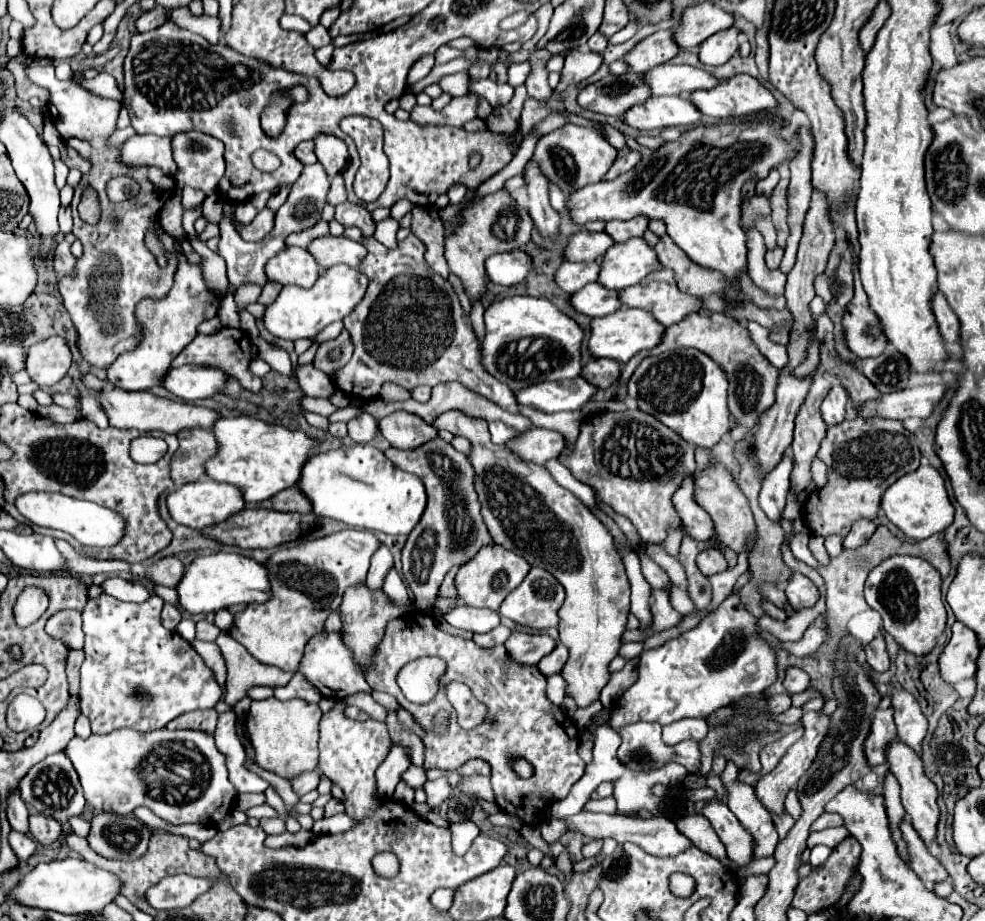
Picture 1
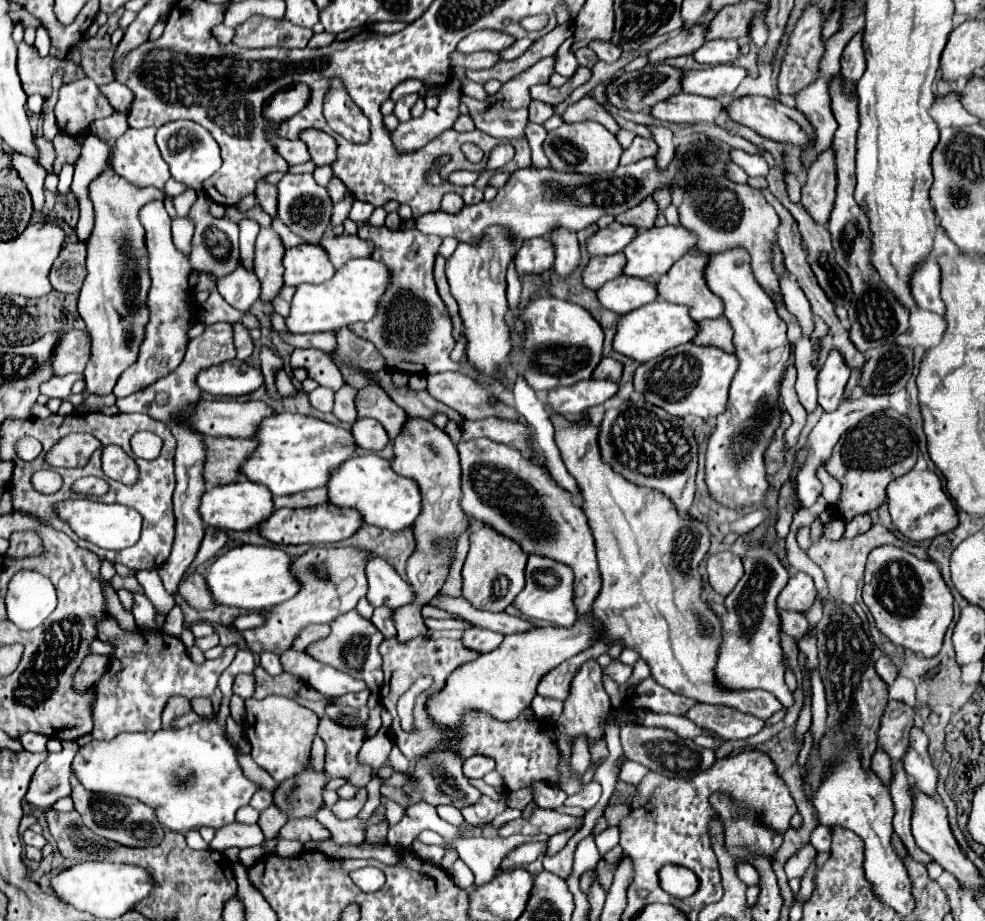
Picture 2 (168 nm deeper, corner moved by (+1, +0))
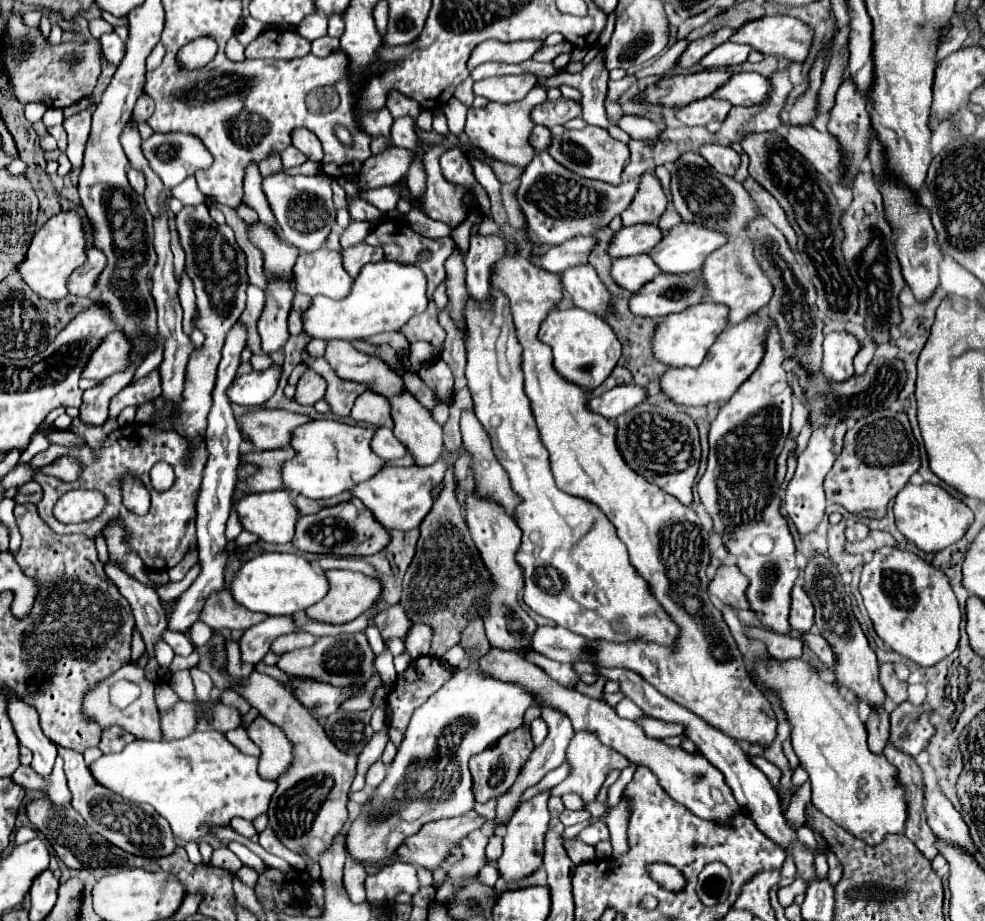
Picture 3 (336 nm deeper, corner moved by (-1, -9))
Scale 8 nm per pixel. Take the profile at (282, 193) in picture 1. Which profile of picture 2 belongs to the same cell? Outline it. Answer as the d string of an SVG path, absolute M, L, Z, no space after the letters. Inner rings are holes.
M260 179L256 183L255 194L258 203L260 203L260 207L268 215L276 215L276 187L270 185L266 179Z

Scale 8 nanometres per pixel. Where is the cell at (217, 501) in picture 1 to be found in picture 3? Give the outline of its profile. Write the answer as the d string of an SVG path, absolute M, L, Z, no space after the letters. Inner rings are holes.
M286 490L246 494L234 504L244 530L256 534L264 542L286 544L294 536L298 510Z

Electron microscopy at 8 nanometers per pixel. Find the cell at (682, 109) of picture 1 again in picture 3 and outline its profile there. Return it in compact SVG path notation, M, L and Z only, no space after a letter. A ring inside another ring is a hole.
M702 98L702 100L690 102L688 106L676 110L676 118L684 126L708 126L710 122L724 122L730 108L732 108L730 102Z

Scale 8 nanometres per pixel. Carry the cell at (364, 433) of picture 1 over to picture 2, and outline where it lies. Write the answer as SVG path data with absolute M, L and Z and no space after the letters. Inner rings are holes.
M356 419L352 427L352 435L356 439L356 445L368 451L382 451L388 445L388 433L376 419Z

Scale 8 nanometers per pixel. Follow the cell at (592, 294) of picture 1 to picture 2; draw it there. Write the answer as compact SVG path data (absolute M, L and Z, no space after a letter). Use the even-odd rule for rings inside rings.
M620 275L598 289L598 299L606 309L616 313L630 313L642 305L658 299L658 285L654 281L636 279L630 275Z

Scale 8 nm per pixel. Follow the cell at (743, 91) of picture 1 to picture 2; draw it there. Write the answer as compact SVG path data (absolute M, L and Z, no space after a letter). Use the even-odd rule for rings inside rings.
M746 95L746 97L734 99L730 105L726 105L726 111L728 111L730 119L754 129L764 139L772 139L772 141L784 143L784 145L794 145L800 151L804 151L806 147L810 147L814 143L814 129L812 129L810 121L804 117L804 113L786 107L786 105L782 105L776 99Z

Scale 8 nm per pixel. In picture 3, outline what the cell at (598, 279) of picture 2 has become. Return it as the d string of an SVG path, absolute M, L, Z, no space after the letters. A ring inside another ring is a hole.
M648 254L630 256L630 258L616 258L610 268L612 280L620 288L626 288L628 292L636 292L642 284L646 284L648 280L652 280L658 274L660 274L660 270Z

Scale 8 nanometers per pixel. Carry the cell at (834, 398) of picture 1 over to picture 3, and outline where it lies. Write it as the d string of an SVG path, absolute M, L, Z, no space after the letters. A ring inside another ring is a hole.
M830 332L824 338L822 372L832 382L848 380L854 374L852 358L860 350L858 340L848 332Z

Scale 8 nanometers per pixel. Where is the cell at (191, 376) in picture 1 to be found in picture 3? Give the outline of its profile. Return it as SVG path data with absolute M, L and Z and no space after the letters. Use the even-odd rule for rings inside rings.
M274 364L266 372L250 372L242 374L230 384L230 402L242 404L242 406L262 406L276 390L278 378L280 378L282 366Z

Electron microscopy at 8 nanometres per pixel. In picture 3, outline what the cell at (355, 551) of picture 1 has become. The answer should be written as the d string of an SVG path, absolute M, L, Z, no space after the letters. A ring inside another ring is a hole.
M326 570L326 580L330 582L330 592L318 604L306 610L306 616L316 622L326 624L346 624L366 612L382 586L360 574L350 570Z

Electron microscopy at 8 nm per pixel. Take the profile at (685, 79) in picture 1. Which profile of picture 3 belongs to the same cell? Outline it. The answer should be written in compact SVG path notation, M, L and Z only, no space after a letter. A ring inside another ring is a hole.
M738 72L730 76L730 80L722 84L722 88L718 88L718 92L714 92L712 98L728 100L732 106L750 106L762 102L768 94L768 88L768 78L756 72Z

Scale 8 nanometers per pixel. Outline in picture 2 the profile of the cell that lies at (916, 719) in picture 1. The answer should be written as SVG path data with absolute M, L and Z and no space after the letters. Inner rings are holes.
M916 727L912 729L910 749L908 749L908 755L904 757L904 769L918 791L938 799L938 793L936 793L938 771L934 769L932 759L928 755L928 737Z

